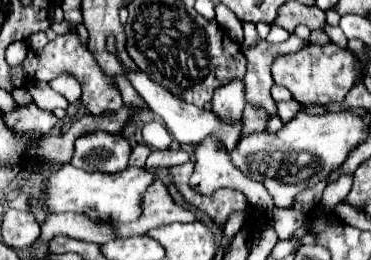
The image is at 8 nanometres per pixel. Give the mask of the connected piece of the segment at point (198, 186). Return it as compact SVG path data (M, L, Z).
M203 140L203 142L197 146L197 150L195 150L195 172L193 172L193 176L191 176L191 188L195 188L199 194L211 194L211 192L215 192L215 190L219 190L219 188L239 190L239 192L243 192L243 194L247 196L249 204L251 204L253 208L261 210L263 214L271 214L271 210L273 210L273 200L271 200L269 192L263 188L263 184L253 182L251 178L243 176L243 172L239 172L239 170L231 164L227 152L223 150L223 144L219 144L217 140Z

